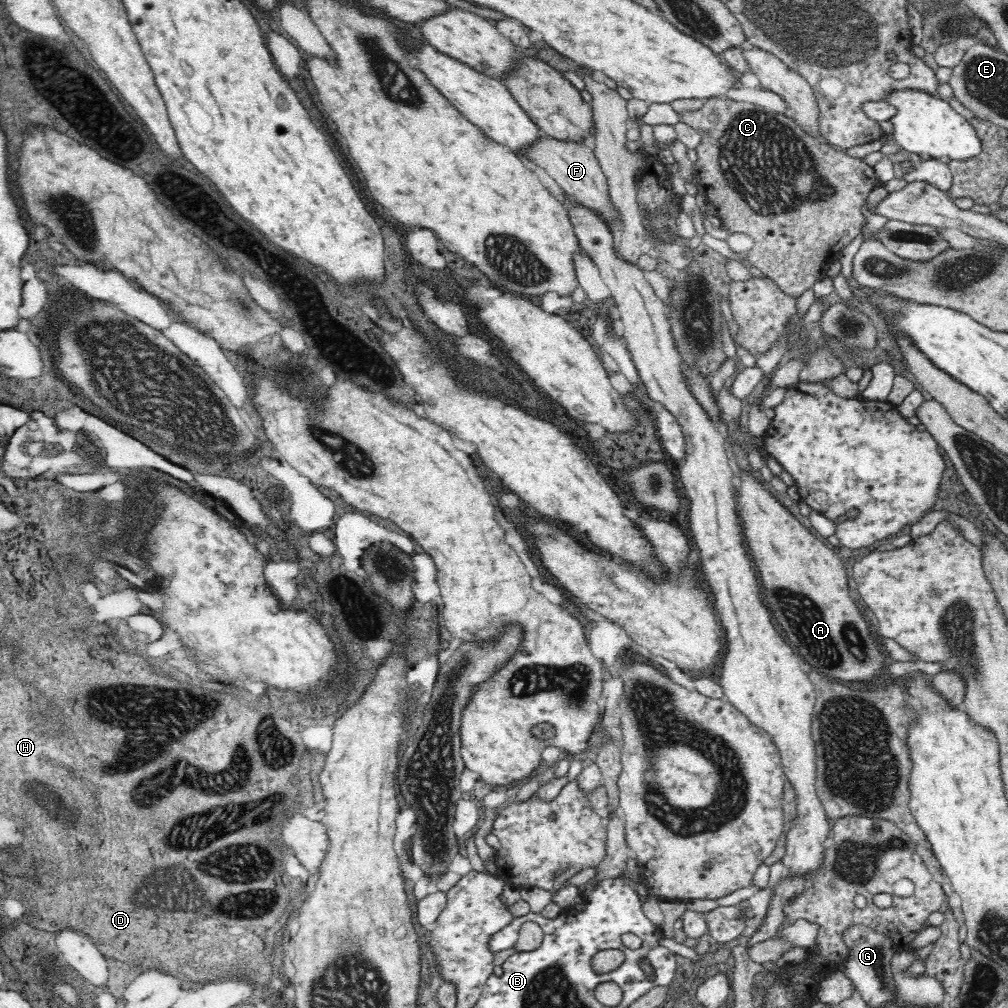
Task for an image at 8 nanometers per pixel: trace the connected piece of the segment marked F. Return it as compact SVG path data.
M547 137L534 145L528 155L528 160L544 168L554 178L569 202L597 214L610 231L617 228L617 223L622 220L622 215L610 197L607 176L603 173L591 145L578 142L558 142Z

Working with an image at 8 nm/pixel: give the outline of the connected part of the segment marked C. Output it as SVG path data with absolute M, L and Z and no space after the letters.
M710 97L705 104L698 110L682 111L681 122L695 128L701 133L701 145L696 149L697 160L694 163L694 169L698 172L698 181L706 188L706 198L712 202L718 218L724 220L724 224L728 226L730 232L746 232L754 239L752 250L747 252L749 262L759 268L763 276L769 278L784 294L792 298L800 298L806 290L810 290L818 280L822 280L827 276L828 269L832 266L832 262L838 260L842 256L842 250L860 234L862 222L864 222L864 214L862 206L866 201L868 194L879 185L882 185L878 176L874 172L872 166L864 163L862 158L850 157L842 151L838 150L825 141L812 138L804 132L794 121L791 121L784 112L774 112L751 102L734 101L728 97Z

